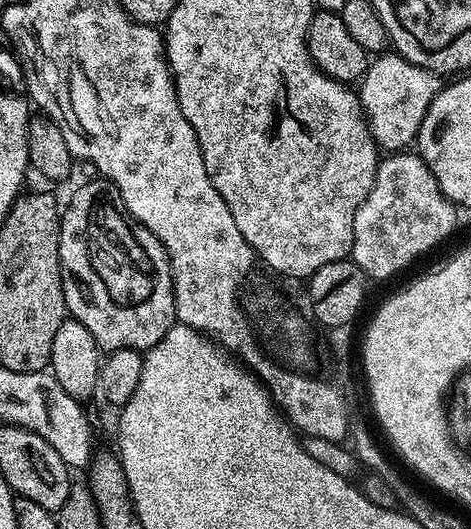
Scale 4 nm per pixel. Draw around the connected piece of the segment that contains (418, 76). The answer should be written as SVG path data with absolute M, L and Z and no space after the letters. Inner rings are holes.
M386 51L374 56L369 63L369 70L359 82L359 96L361 108L365 110L365 119L369 122L369 130L374 141L385 151L405 151L416 142L417 132L427 115L427 107L443 88L443 81L438 74L430 69L424 69L418 65L411 64L407 58L393 51Z

